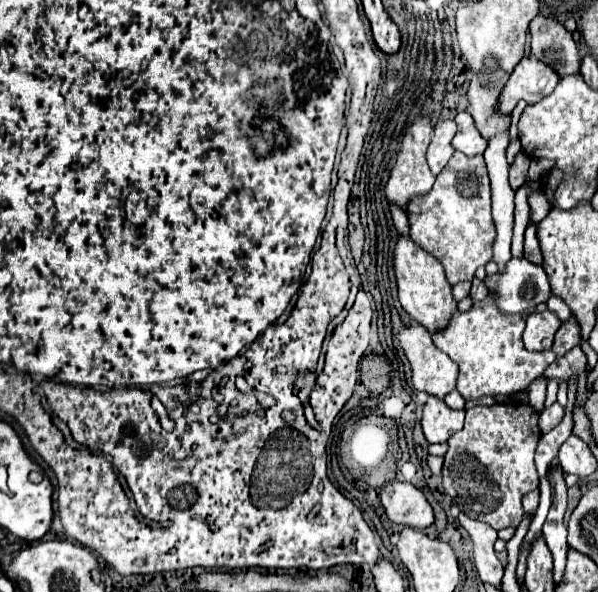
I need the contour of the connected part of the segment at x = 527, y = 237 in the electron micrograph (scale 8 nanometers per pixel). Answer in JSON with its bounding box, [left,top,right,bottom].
[524,225,543,266]

